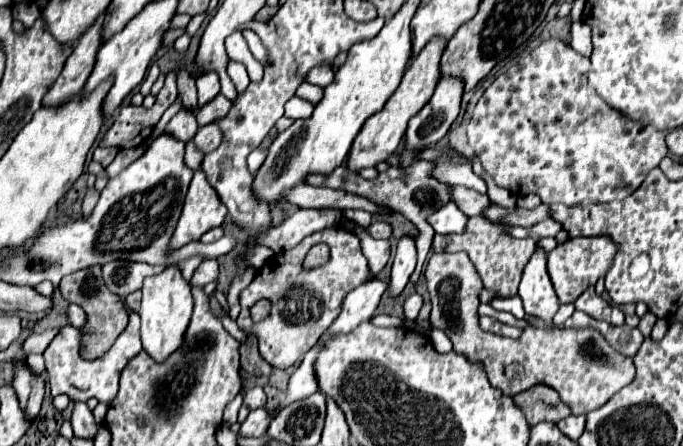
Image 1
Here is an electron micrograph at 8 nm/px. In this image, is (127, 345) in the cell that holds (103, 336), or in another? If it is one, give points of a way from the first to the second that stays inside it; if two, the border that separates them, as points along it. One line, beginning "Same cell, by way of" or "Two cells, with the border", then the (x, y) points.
Two cells, with the border (90, 361), (104, 357), (104, 354), (108, 353), (108, 350), (117, 342), (117, 339), (127, 330), (129, 317)

